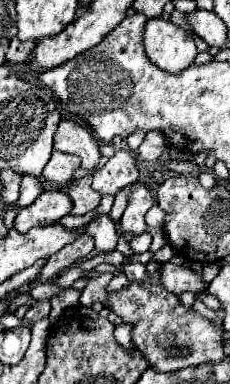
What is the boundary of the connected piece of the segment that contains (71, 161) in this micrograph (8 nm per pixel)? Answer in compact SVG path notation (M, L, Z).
M54 151L50 161L46 163L44 171L42 171L42 177L56 185L56 187L64 187L70 179L72 179L72 173L80 167L80 159L76 155L68 155L68 153L58 153Z

